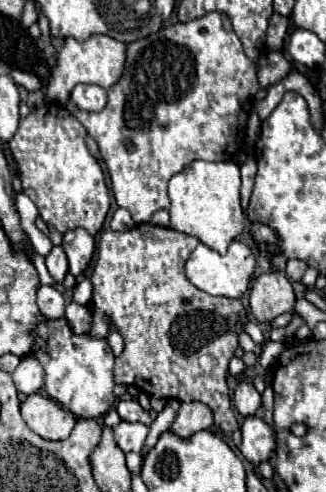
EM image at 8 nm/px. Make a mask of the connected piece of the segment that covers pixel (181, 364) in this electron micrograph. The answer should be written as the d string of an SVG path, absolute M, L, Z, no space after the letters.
M137 224L127 232L107 230L99 242L97 262L91 274L93 298L89 302L93 322L89 336L107 338L109 320L123 336L125 348L121 356L115 358L115 384L135 386L141 392L157 398L177 398L179 402L203 402L215 414L215 424L223 432L235 432L239 428L231 396L227 388L227 366L239 346L239 332L243 332L247 318L245 306L239 300L217 298L199 288L195 288L185 276L185 262L193 248L199 244L195 236L177 232L173 228Z

